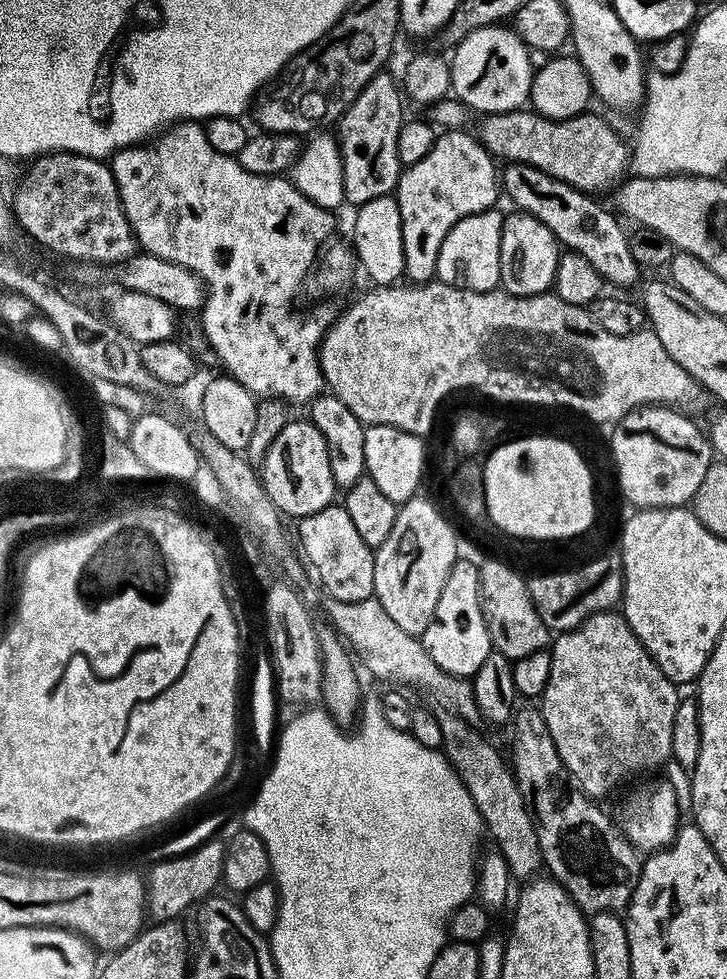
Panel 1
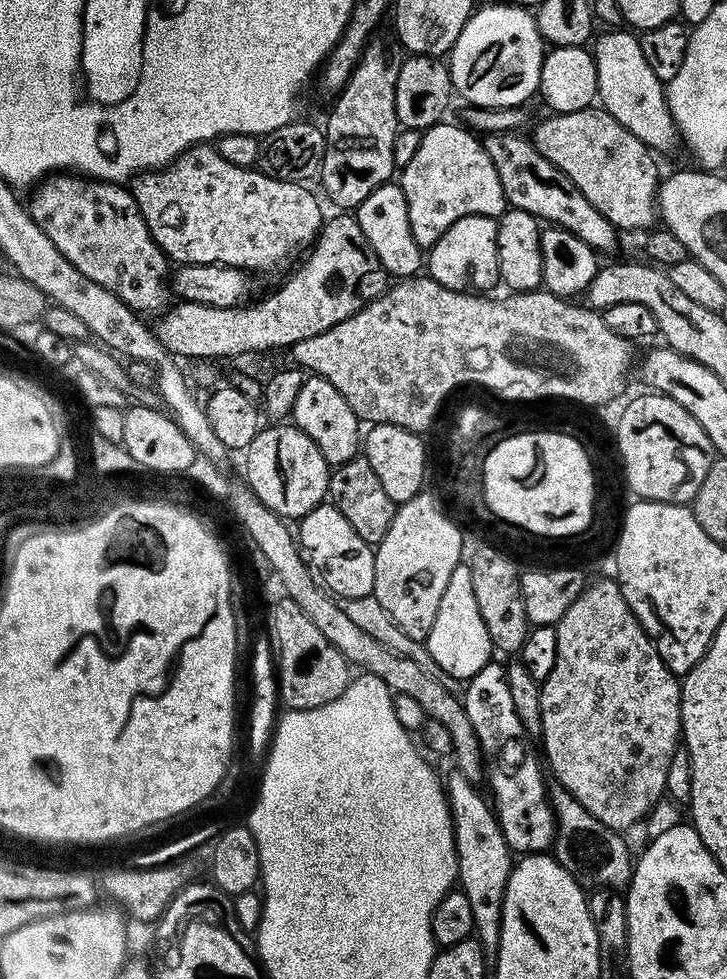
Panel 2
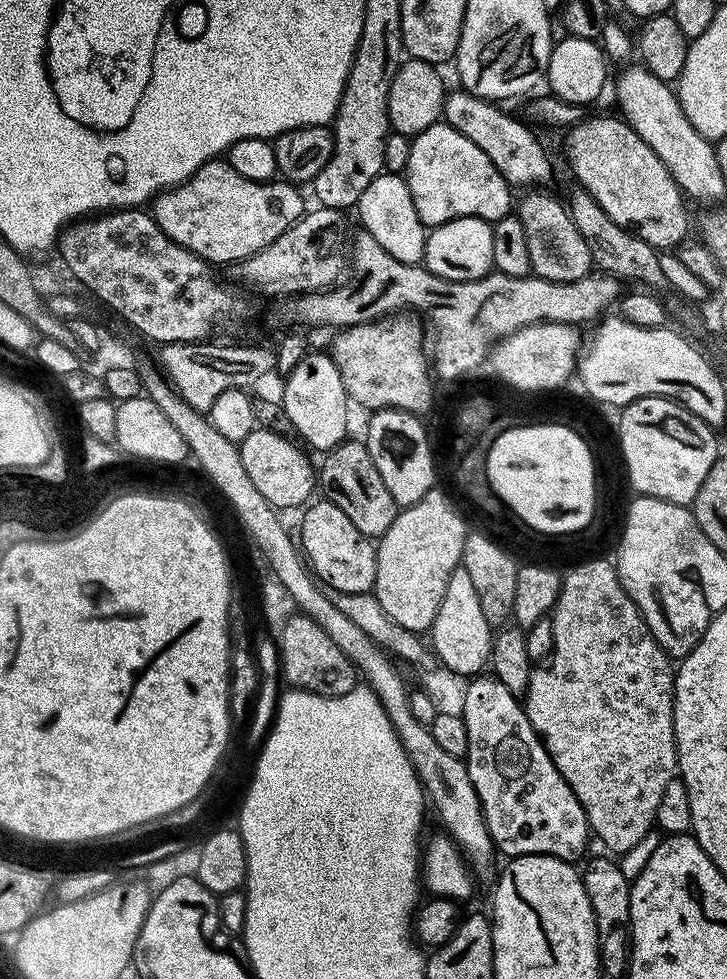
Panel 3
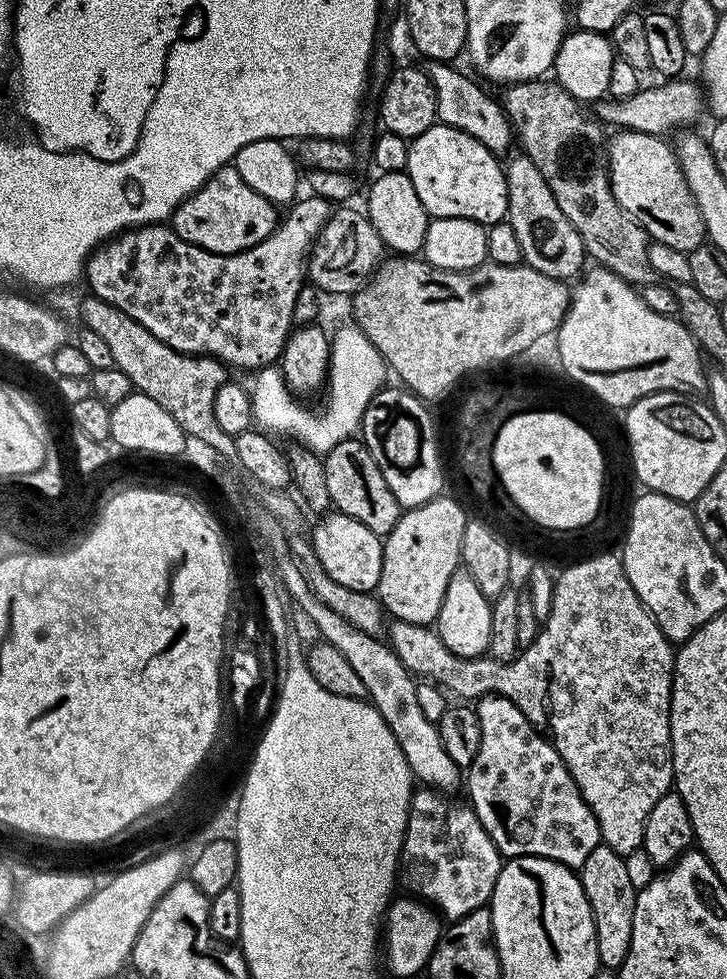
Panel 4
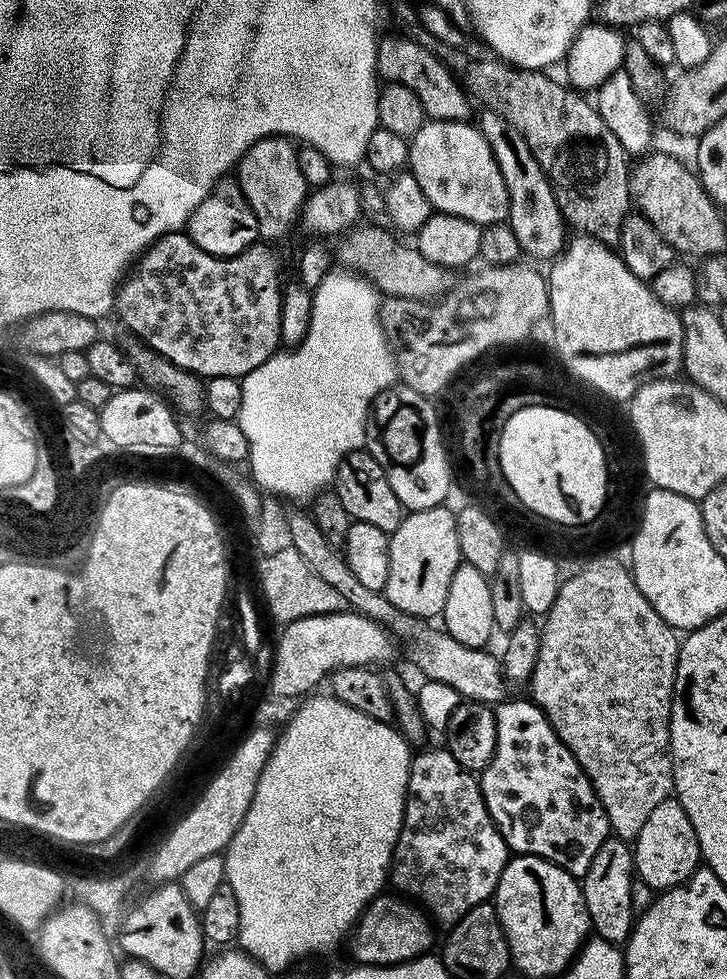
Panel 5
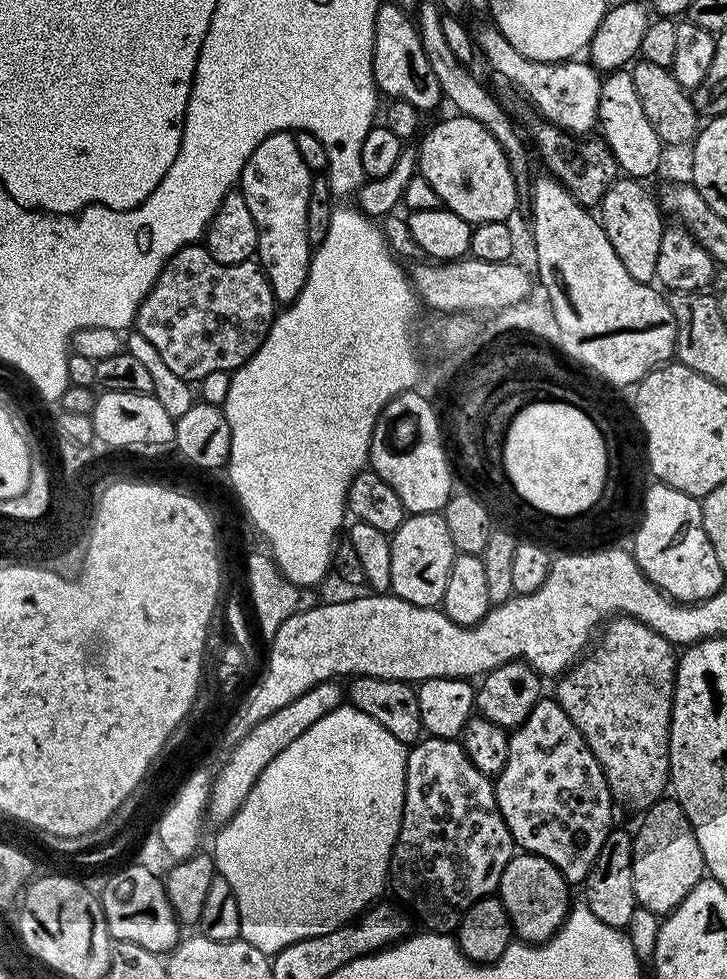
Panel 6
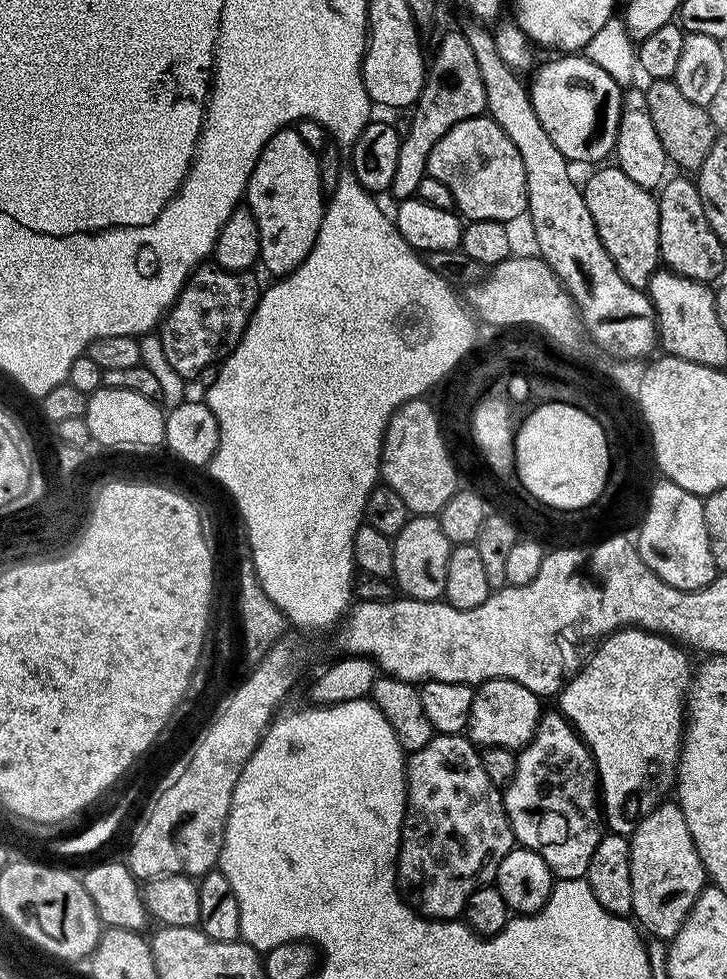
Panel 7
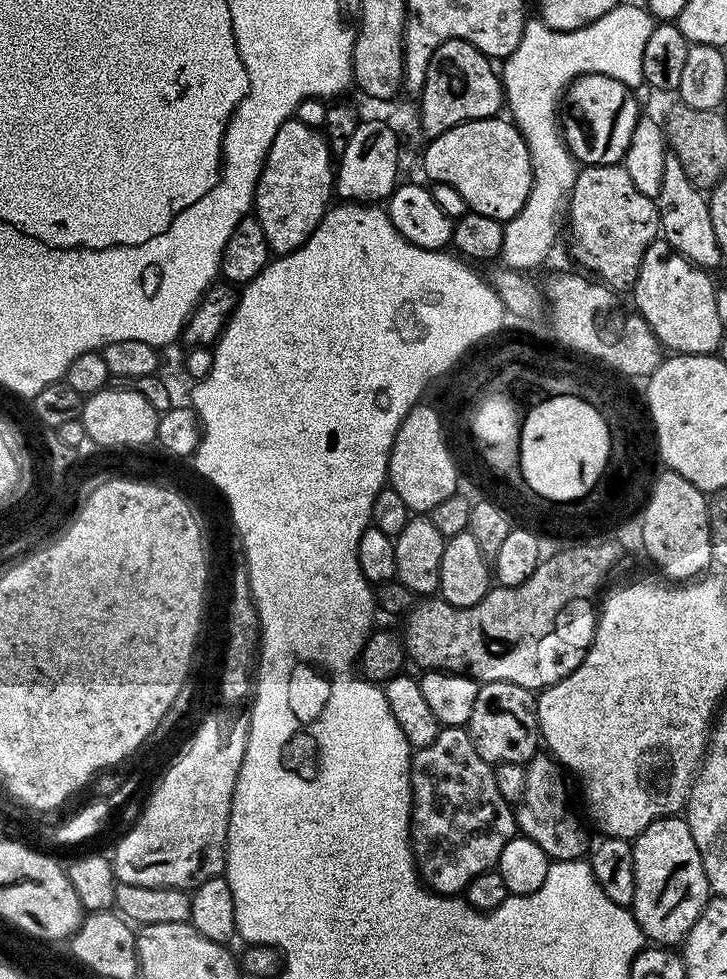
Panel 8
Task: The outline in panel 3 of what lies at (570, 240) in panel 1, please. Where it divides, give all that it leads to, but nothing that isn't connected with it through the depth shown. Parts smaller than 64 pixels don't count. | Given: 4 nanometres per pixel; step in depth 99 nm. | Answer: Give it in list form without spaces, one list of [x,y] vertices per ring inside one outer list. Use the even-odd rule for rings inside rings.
[[[463,90],[449,91],[447,93],[442,120],[450,125],[458,134],[470,138],[490,162],[508,181],[509,185],[520,190],[528,190],[533,186],[544,186],[552,176],[552,160],[548,157],[546,149],[540,145],[540,140],[516,117],[503,112],[499,103],[483,100]],[[517,184],[517,185],[516,185]]]

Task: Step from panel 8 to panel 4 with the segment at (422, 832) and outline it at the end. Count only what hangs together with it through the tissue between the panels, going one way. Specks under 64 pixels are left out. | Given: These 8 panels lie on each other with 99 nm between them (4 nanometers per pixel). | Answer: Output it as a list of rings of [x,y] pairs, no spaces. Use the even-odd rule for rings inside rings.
[[[423,787],[417,789],[408,807],[408,825],[404,835],[404,845],[400,851],[399,883],[409,888],[413,897],[432,905],[441,917],[455,922],[474,910],[485,907],[492,899],[492,891],[498,882],[502,867],[502,857],[496,844],[486,834],[478,814],[467,803],[459,804],[451,795]]]

